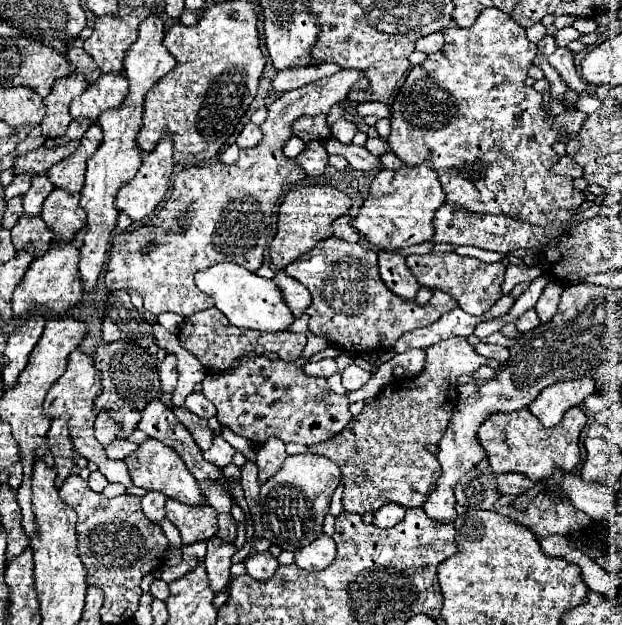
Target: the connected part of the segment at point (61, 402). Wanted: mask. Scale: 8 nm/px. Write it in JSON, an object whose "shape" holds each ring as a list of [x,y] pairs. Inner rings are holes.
{"shape":[[[74,350],[70,354],[70,358],[68,358],[68,368],[66,368],[64,376],[58,378],[58,382],[54,382],[52,388],[46,394],[44,414],[50,416],[50,418],[60,418],[62,414],[70,414],[68,430],[70,430],[70,436],[72,436],[72,442],[74,442],[76,452],[80,456],[88,458],[90,462],[94,462],[98,466],[98,470],[106,476],[108,482],[116,482],[116,484],[122,484],[122,486],[128,488],[128,486],[132,486],[132,480],[128,476],[126,462],[116,462],[116,460],[108,458],[106,456],[106,450],[102,448],[102,444],[94,438],[94,420],[96,420],[96,414],[94,414],[94,398],[100,392],[102,392],[100,372],[94,366],[94,358],[90,358],[88,354],[84,354],[80,350]]]}

